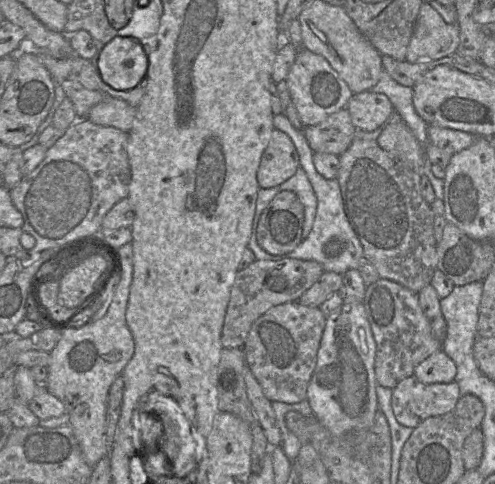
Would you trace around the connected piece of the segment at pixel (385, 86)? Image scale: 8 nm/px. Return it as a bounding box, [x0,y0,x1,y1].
[369,70,428,145]

